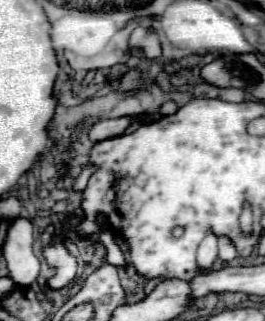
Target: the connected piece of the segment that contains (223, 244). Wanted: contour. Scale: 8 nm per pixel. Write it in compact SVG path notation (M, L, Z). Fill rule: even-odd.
M221 236L218 239L218 256L224 262L230 262L232 258L236 258L236 248L234 244L228 240L227 236Z

